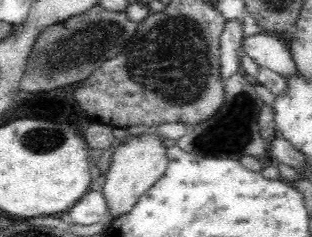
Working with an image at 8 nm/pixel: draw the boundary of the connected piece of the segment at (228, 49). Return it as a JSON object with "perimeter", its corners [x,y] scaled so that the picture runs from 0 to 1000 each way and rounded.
{"perimeter":[[[728,89],[721,131],[708,148],[708,342],[721,342],[766,308],[772,283],[772,173],[779,173],[779,97],[772,89]]]}

